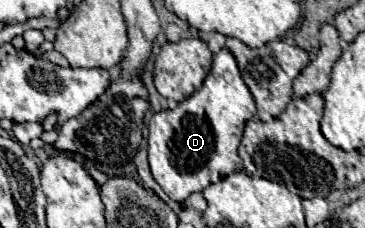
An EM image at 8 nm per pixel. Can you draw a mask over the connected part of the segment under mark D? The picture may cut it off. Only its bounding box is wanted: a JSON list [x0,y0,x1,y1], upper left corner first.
[148,48,254,202]

